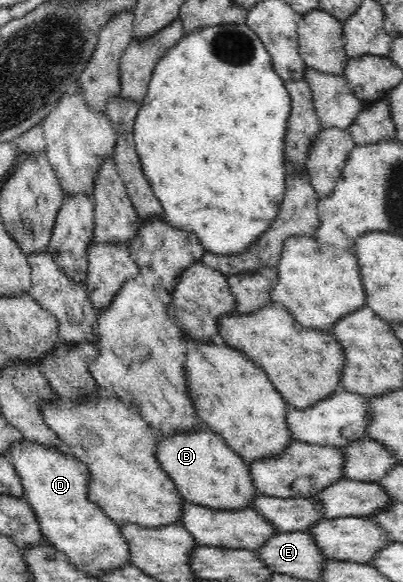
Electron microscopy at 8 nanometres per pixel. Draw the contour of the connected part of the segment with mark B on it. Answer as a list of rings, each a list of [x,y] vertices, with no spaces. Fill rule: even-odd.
[[[207,426],[163,435],[156,445],[156,456],[159,465],[176,484],[176,489],[191,503],[213,510],[238,510],[249,508],[254,497],[259,495],[251,483],[248,464]]]

